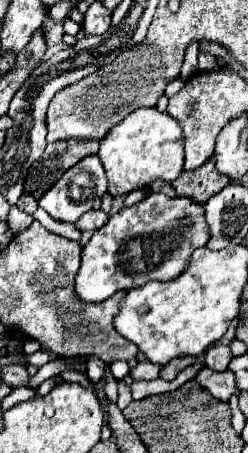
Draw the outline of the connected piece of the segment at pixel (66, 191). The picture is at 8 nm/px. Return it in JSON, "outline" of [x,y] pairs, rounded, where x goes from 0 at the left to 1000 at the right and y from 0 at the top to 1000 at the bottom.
{"outline":[[[351,342],[310,364],[270,373],[254,391],[157,439],[157,457],[181,461],[214,483],[302,492],[335,470],[351,470],[375,457],[375,444],[407,435],[431,422],[431,391],[407,364],[399,342]]]}

